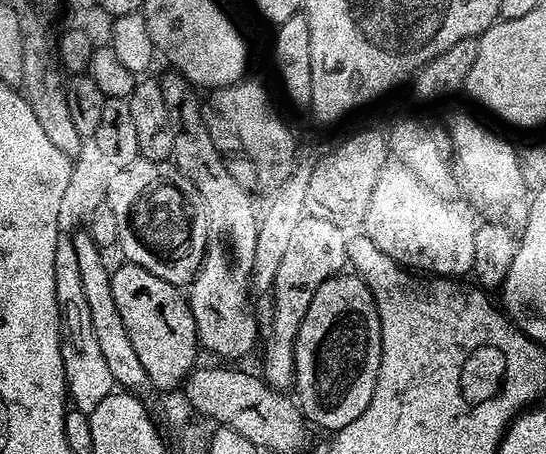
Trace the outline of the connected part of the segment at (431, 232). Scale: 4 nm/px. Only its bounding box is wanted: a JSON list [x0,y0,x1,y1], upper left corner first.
[364,166,476,277]

